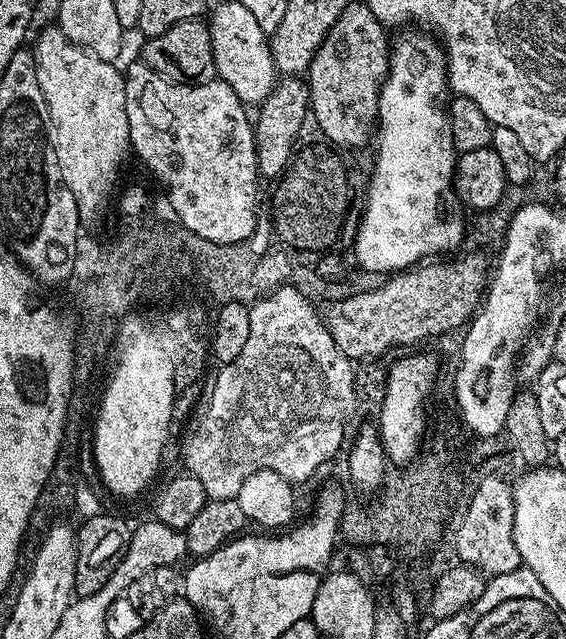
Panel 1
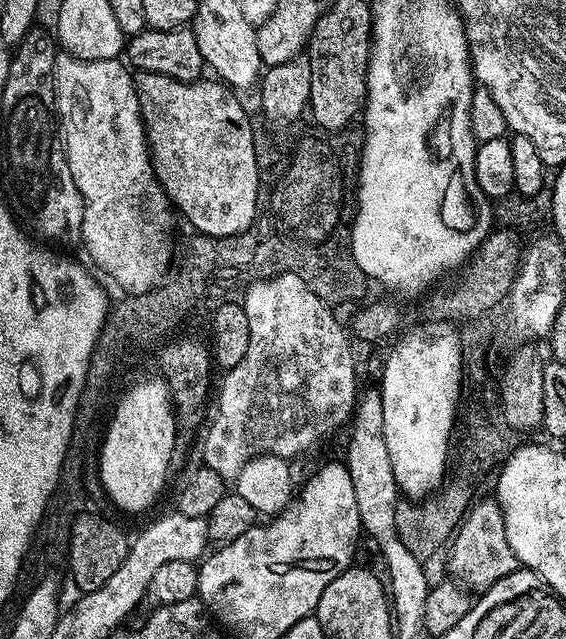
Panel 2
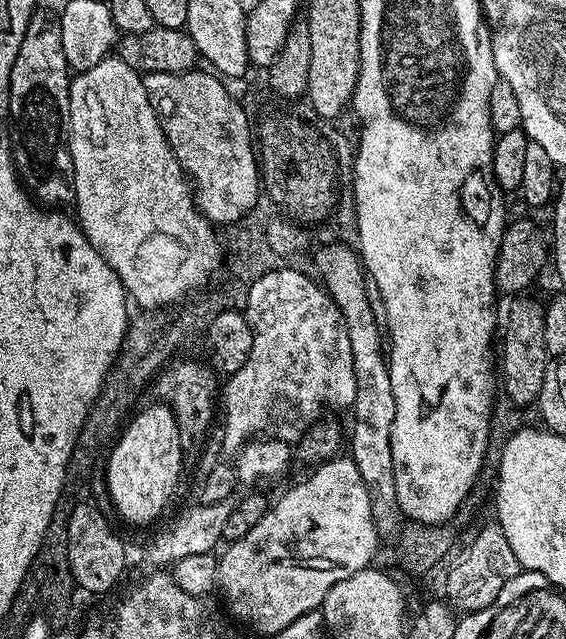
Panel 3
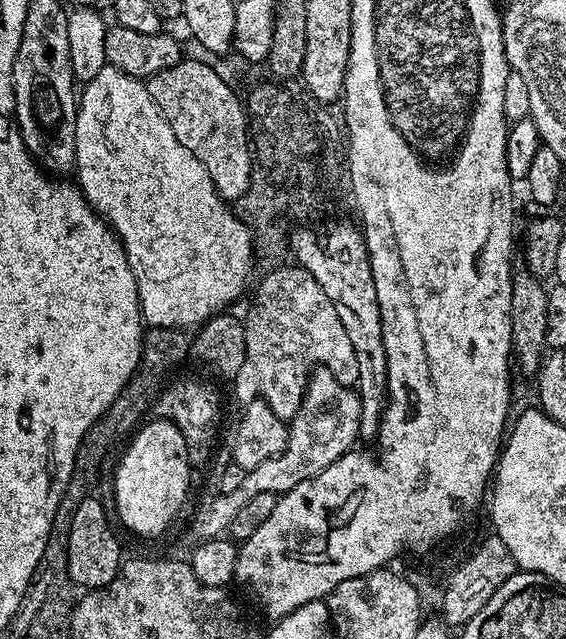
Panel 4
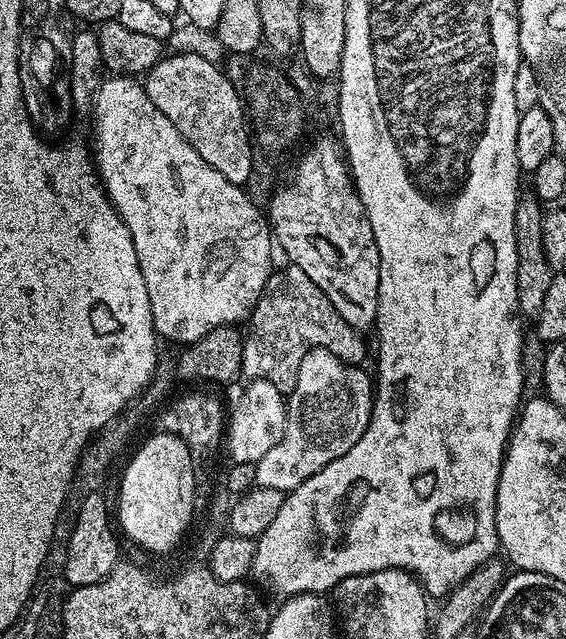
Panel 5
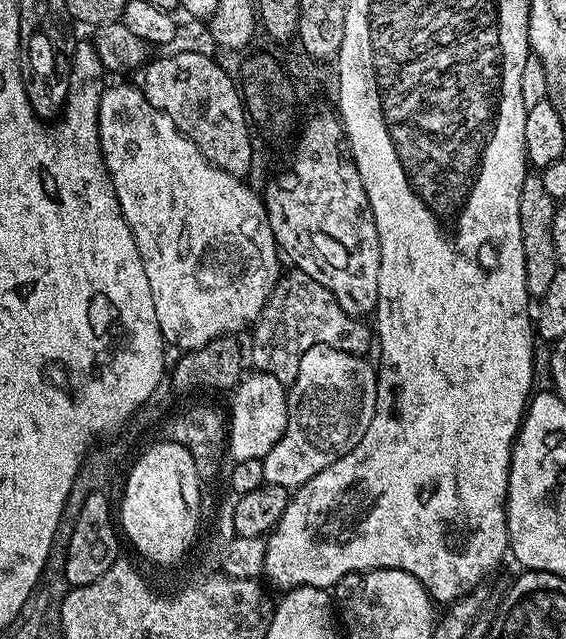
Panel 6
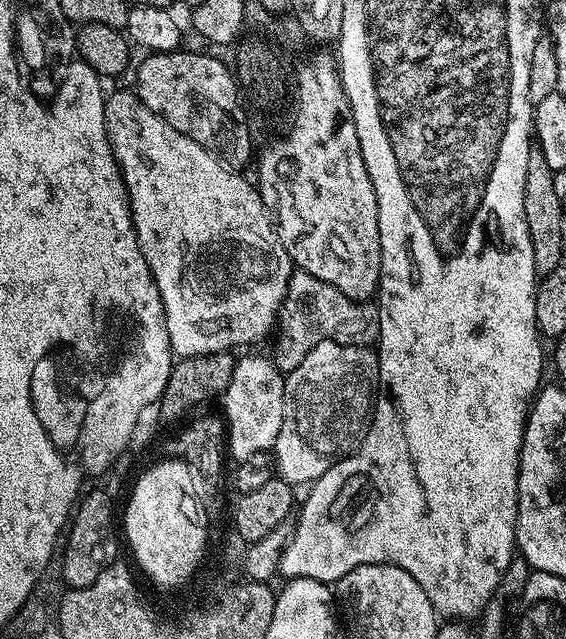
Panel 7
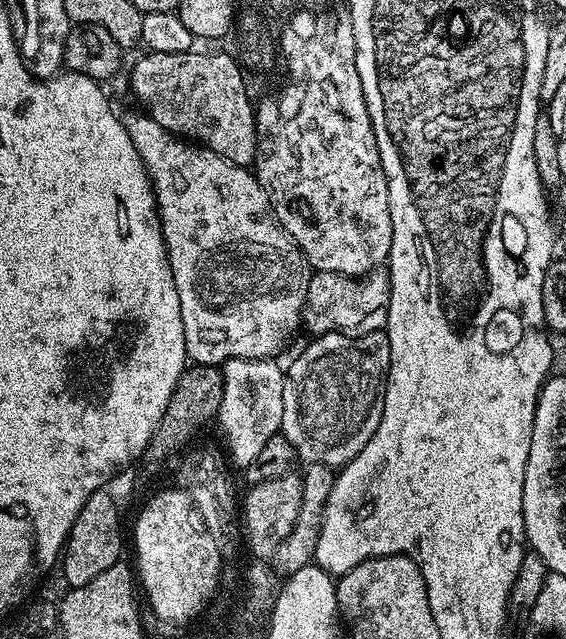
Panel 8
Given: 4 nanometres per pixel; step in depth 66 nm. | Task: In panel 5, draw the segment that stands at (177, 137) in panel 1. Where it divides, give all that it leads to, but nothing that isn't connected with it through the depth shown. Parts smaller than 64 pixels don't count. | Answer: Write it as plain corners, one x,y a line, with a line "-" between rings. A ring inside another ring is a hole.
180,52
177,56
168,54
146,73
143,86
150,102
154,102
154,106
158,106
158,110
162,110
162,114
166,114
170,122
174,122
182,138
186,138
186,142
190,142
190,146
194,146
194,150
202,154
207,164
214,166
214,170
218,170
222,178
241,186
247,185
252,168
252,141
240,117
244,110
242,96
237,85
235,88
228,81
227,74
218,65
211,64
206,57
199,56
196,52

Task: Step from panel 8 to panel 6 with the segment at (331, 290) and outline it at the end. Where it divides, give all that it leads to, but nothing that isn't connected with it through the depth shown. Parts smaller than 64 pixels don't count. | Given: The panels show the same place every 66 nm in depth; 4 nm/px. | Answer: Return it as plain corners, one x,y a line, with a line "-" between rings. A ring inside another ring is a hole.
299,270
285,271
276,283
276,289
268,300
267,307
260,320
257,321
252,336
252,360
257,369
269,372
285,386
291,385
298,374
298,366
302,362
302,354
316,344
335,344
343,352
367,353
368,343
373,343
374,332
363,324
363,319
351,316
322,286
322,282
314,282
310,274

